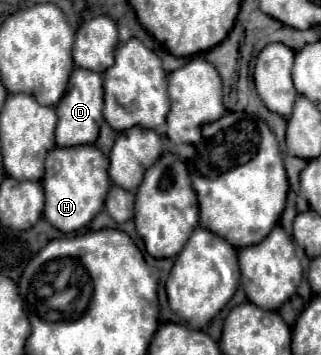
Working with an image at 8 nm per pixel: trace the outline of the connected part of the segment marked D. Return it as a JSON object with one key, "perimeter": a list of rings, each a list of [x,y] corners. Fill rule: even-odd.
{"perimeter":[[[76,67],[72,71],[72,77],[68,81],[66,95],[56,105],[58,125],[56,125],[56,145],[58,147],[72,147],[72,145],[84,145],[84,143],[96,143],[100,125],[104,121],[102,117],[102,105],[104,105],[104,89],[102,89],[102,75]]]}

